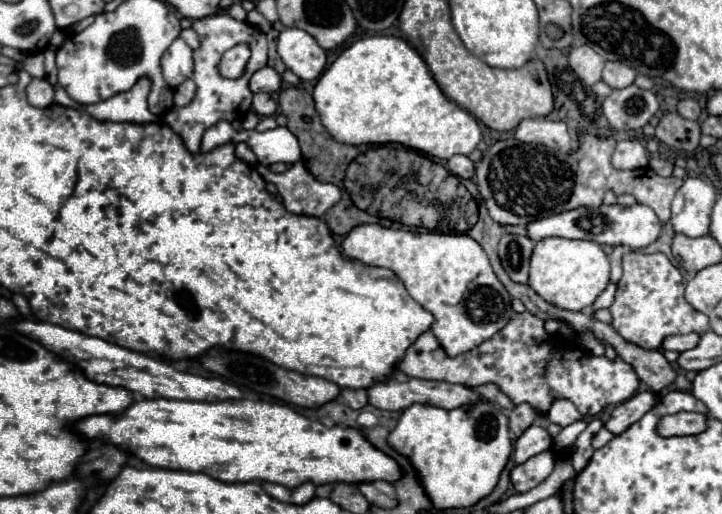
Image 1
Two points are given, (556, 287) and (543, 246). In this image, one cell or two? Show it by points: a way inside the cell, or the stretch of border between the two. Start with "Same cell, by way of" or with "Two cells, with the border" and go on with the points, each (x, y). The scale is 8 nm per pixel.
Same cell, by way of (564, 264)

